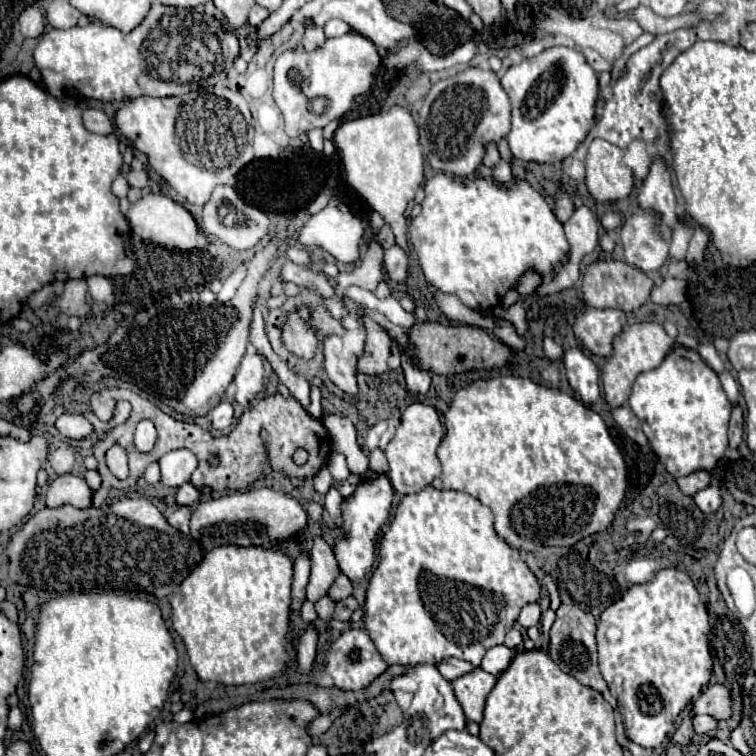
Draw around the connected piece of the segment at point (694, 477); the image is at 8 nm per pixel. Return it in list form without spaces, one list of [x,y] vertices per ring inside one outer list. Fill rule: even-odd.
[[[696,471],[696,473],[690,473],[690,475],[686,475],[686,477],[678,477],[678,479],[676,479],[680,491],[686,493],[686,495],[698,493],[700,489],[708,487],[710,481],[712,481],[712,479],[710,479],[710,473],[708,473],[708,471]]]

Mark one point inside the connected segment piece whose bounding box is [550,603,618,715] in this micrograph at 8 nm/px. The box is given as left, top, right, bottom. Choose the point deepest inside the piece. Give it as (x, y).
(572, 645)

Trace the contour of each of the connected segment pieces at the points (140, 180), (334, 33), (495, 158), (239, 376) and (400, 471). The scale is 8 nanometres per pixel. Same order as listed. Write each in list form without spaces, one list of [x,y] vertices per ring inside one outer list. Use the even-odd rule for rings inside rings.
[[[130,171],[128,173],[128,183],[130,183],[130,187],[144,189],[148,185],[148,173],[146,171]]]
[[[330,19],[324,25],[324,31],[326,31],[326,37],[340,37],[340,35],[350,31],[350,25],[346,21],[342,21],[342,19]]]
[[[492,141],[492,143],[488,143],[488,145],[486,145],[486,153],[484,153],[484,161],[482,161],[482,163],[484,163],[486,167],[494,167],[498,161],[500,161],[498,147],[496,147],[496,143]]]
[[[250,349],[242,359],[238,373],[234,377],[234,385],[236,385],[234,399],[238,405],[246,409],[256,399],[256,395],[264,385],[264,363],[256,351]]]
[[[414,403],[404,411],[402,425],[398,427],[398,431],[396,431],[394,439],[388,443],[388,447],[384,449],[388,465],[390,465],[388,479],[396,493],[400,493],[400,495],[418,493],[424,487],[428,487],[432,479],[436,479],[440,475],[440,461],[436,457],[436,449],[438,449],[442,437],[444,437],[444,427],[440,423],[436,409],[432,409],[430,405]]]

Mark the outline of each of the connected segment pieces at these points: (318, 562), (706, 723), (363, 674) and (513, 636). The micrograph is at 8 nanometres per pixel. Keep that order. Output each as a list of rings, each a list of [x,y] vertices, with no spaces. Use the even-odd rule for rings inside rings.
[[[320,537],[314,539],[310,561],[312,561],[312,575],[310,575],[310,583],[306,587],[306,599],[314,603],[328,593],[330,585],[340,575],[340,569],[338,569],[332,549]]]
[[[696,715],[694,717],[694,731],[696,733],[708,733],[716,729],[716,719],[710,715]]]
[[[348,629],[344,631],[328,649],[326,659],[324,659],[324,673],[328,673],[334,679],[334,687],[338,687],[340,691],[350,691],[350,689],[364,689],[368,687],[380,673],[386,671],[388,663],[378,655],[374,643],[370,641],[370,637],[366,635],[366,631],[362,629]]]
[[[512,627],[508,633],[506,633],[506,639],[504,639],[504,645],[510,647],[510,649],[518,649],[522,645],[522,633],[518,627]]]

